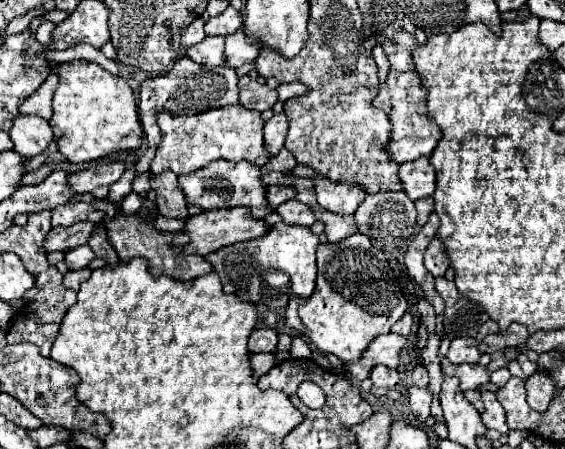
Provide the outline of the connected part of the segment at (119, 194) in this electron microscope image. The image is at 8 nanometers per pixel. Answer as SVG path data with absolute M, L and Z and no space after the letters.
M135 163L131 164L123 173L120 180L110 185L109 187L109 196L110 201L112 202L120 202L132 192L132 182L135 178Z

